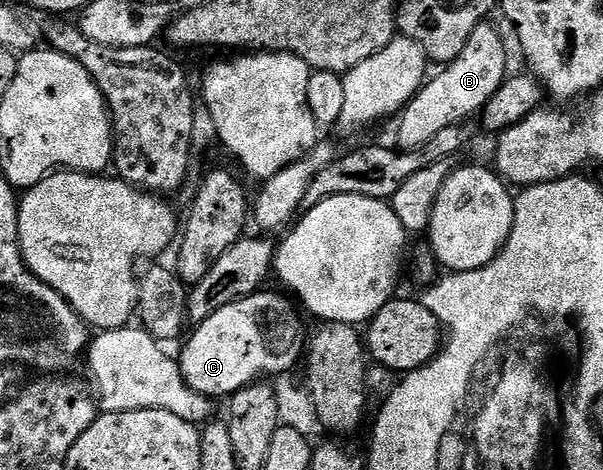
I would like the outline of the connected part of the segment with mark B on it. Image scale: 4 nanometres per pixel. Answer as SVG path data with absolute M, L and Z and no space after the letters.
M484 24L476 28L473 36L461 48L461 56L446 63L439 75L428 77L411 101L398 115L399 127L395 130L398 149L412 150L417 144L425 144L441 128L449 128L466 123L480 113L493 95L503 87L508 77L507 50L503 47L503 38L491 27Z

